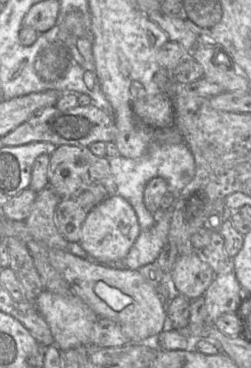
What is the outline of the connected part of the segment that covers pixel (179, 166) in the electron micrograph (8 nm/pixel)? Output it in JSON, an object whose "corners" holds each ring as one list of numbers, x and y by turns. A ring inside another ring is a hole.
{"corners":[[152,141,147,151,139,158,130,159,121,155,108,158,111,173,116,183,116,193,126,199,136,212,141,230,147,230,155,224,155,218,144,205,144,190,154,177,162,177,168,184,168,192,177,199,181,190,194,178,195,159,185,142,179,144]]}

